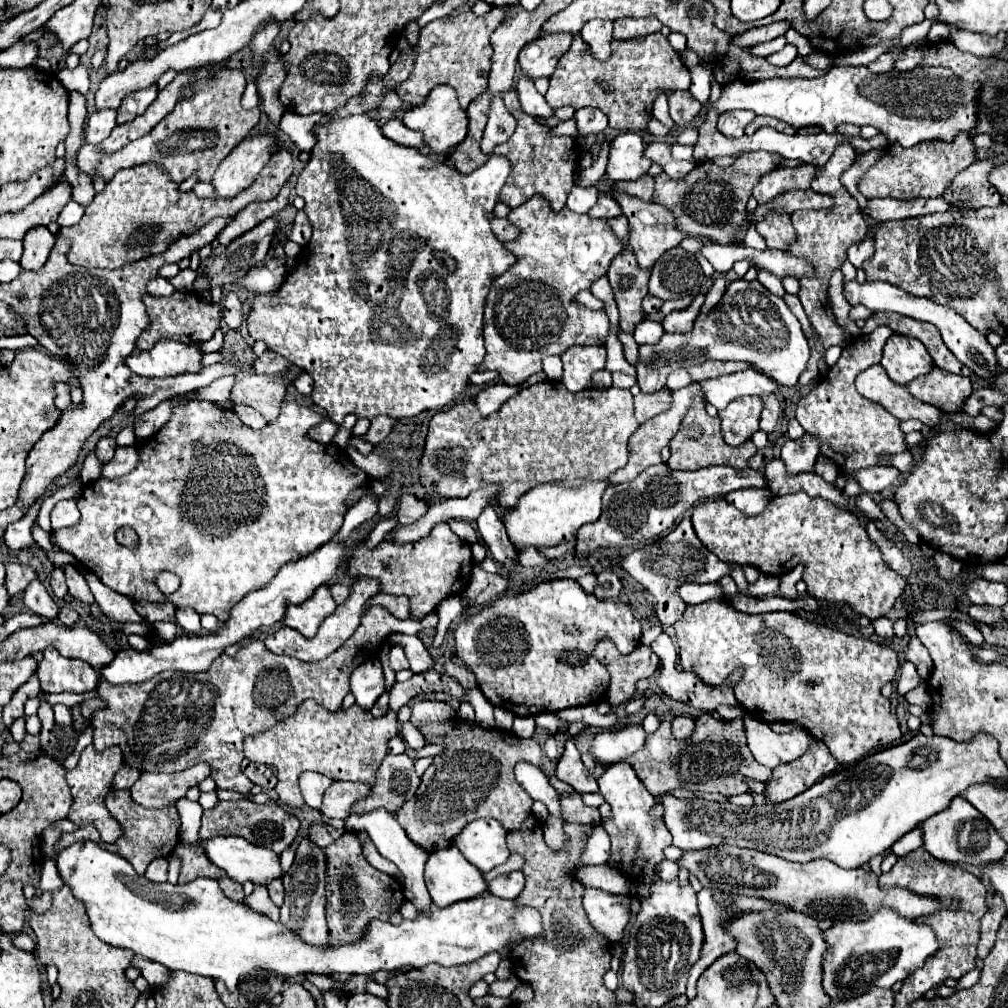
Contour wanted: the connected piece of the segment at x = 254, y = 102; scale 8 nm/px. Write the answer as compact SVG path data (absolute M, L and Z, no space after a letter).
M248 84L246 90L244 90L244 96L242 96L242 108L250 110L258 106L258 92L256 92L256 84Z

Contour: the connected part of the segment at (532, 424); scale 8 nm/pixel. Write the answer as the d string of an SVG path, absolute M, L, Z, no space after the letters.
M546 380L546 382L538 382L538 384L532 384L528 388L524 388L522 392L518 392L516 396L512 396L510 400L506 400L502 404L502 408L494 414L490 414L488 418L480 418L478 416L478 410L474 408L474 402L470 400L462 400L458 402L456 406L448 408L448 410L442 410L442 412L436 412L430 420L430 430L428 430L428 438L426 438L426 452L420 460L420 482L428 488L432 488L434 492L438 492L440 496L444 498L466 498L470 492L482 488L482 486L500 486L502 488L502 494L498 496L498 502L502 502L502 508L514 508L518 504L518 498L522 494L526 494L530 488L534 488L536 484L542 484L542 482L552 482L556 478L590 478L590 480L598 480L598 478L608 478L612 472L616 472L618 468L624 468L626 462L628 462L628 440L630 436L638 430L640 422L632 416L632 394L630 390L622 390L622 388L588 388L588 390L582 390L578 394L572 394L566 390L566 386L562 382L556 382L556 380Z

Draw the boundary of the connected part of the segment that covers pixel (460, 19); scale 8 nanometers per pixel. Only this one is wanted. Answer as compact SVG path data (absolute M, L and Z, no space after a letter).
M492 8L484 16L476 16L472 10L462 12L458 16L446 16L434 22L428 22L420 28L420 42L416 44L414 68L410 76L396 86L396 92L410 106L424 104L430 90L438 84L450 84L456 94L460 108L466 110L468 104L486 90L486 80L490 74L490 58L492 58L492 32L506 18L506 8Z

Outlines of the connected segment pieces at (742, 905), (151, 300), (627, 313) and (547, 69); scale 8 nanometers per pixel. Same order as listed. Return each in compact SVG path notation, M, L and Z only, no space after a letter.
M702 888L698 892L698 910L700 910L700 918L702 918L702 928L704 928L704 944L702 944L702 952L700 952L700 960L698 964L692 966L690 976L688 976L688 988L686 988L686 996L692 1000L696 996L696 982L700 978L700 974L720 956L730 954L736 950L736 940L734 936L726 930L738 916L748 914L748 912L774 912L774 914L786 914L792 908L790 906L782 906L778 902L772 900L764 900L764 898L750 898L750 896L740 896L740 894L730 894L730 892L720 892L720 890L708 890Z
M176 290L174 294L164 296L164 298L146 296L144 304L150 312L150 330L142 332L140 340L136 342L138 350L148 350L162 338L172 338L182 344L206 342L214 336L216 328L220 326L220 318L222 318L220 306L214 302L204 302L196 292L178 292Z
M626 248L612 260L608 278L620 312L620 328L622 332L632 334L634 326L646 320L646 312L642 310L642 298L648 294L650 270L638 268L634 252Z
M546 34L532 40L518 56L520 70L532 80L548 78L554 72L560 56L570 48L572 38L572 34Z

